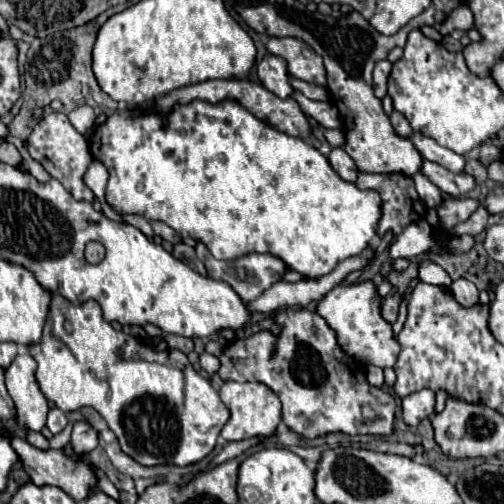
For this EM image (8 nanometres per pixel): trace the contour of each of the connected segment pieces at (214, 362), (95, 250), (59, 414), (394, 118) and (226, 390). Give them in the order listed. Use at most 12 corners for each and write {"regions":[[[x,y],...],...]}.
{"regions":[[[207,352],[199,356],[201,368],[209,374],[219,370],[219,360]],[[89,242],[85,256],[91,264],[105,257],[105,248],[99,242]],[[59,408],[49,410],[47,428],[59,434],[67,424],[67,416]],[[393,112],[391,124],[395,134],[411,138],[413,128],[405,116]],[[225,382],[225,440],[269,436],[281,422],[277,394],[261,382]]]}

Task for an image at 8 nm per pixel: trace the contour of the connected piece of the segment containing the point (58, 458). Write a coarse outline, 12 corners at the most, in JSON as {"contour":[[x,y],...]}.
{"contour":[[11,436],[19,462],[37,486],[59,486],[75,500],[97,480],[61,450],[37,450]]}

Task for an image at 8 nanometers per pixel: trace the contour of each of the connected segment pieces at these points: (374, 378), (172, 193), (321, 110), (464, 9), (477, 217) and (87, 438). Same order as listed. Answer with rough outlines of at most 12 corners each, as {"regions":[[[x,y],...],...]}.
{"regions":[[[367,366],[367,382],[371,386],[383,386],[383,370]],[[239,102],[109,112],[117,214],[309,278],[381,196]],[[299,90],[291,96],[307,116],[325,128],[341,128],[331,102],[315,102]],[[461,4],[446,17],[439,32],[446,36],[454,29],[473,28],[473,14]],[[477,208],[467,222],[455,228],[455,236],[479,236],[487,226],[489,214]],[[75,422],[71,444],[79,456],[97,448],[97,432]]]}

